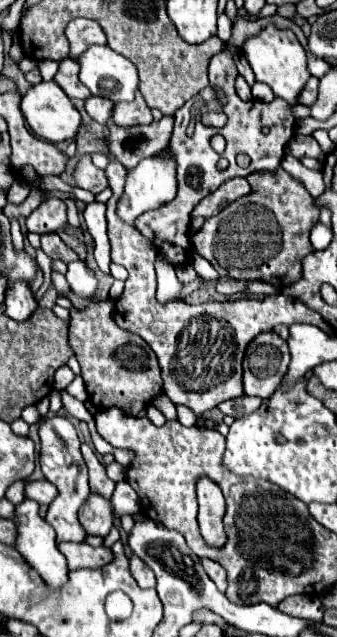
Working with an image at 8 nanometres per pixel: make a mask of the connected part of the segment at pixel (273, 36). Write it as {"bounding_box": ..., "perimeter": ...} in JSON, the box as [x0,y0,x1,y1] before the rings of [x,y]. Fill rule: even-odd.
{"bounding_box":[243,24,309,102],"perimeter":[[[275,24],[265,26],[257,36],[251,36],[243,44],[243,56],[247,58],[255,80],[267,84],[275,96],[287,100],[287,102],[297,102],[297,96],[303,88],[303,84],[309,80],[309,70],[307,70],[307,54],[303,46],[299,44],[297,36],[289,28],[277,28]]]}

